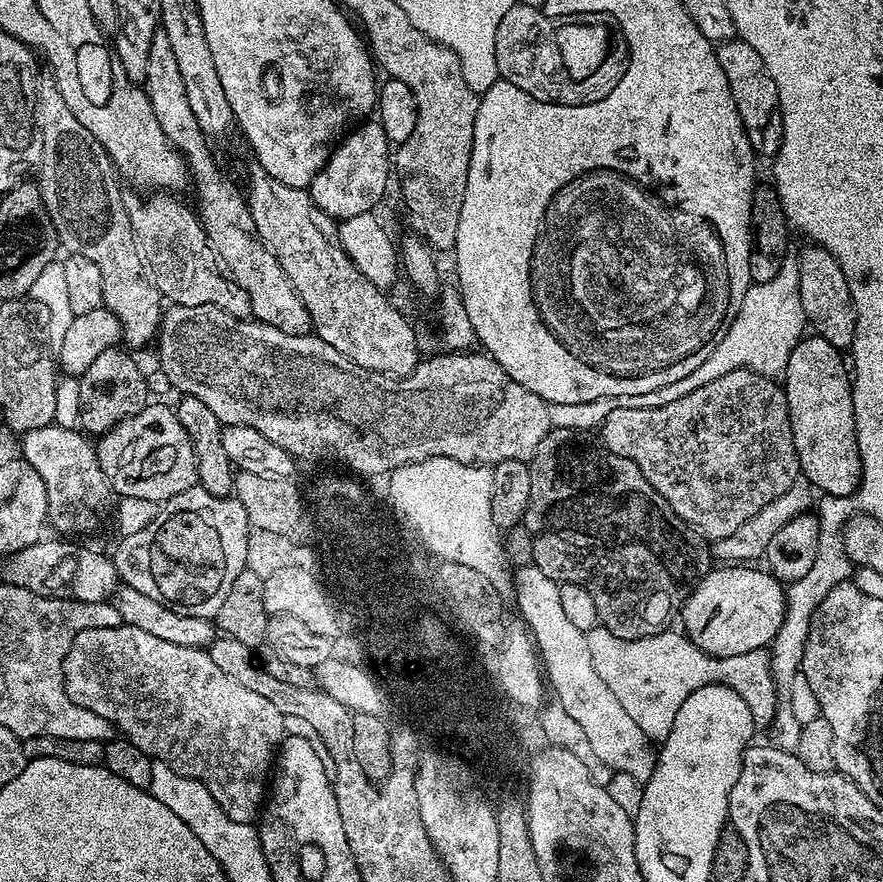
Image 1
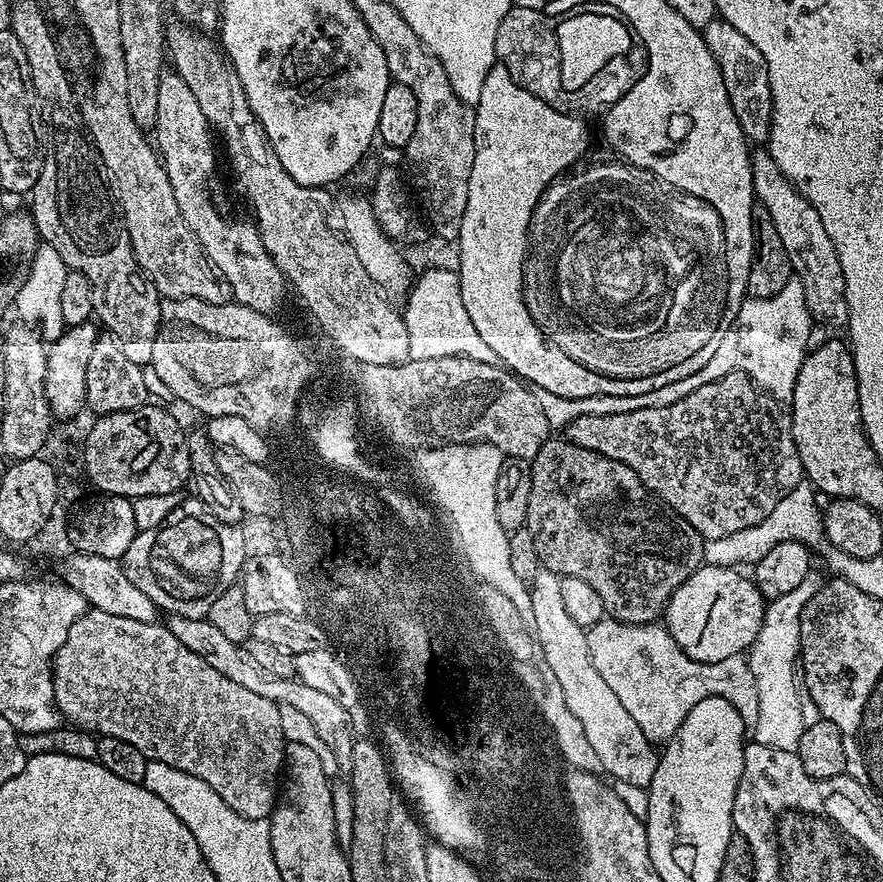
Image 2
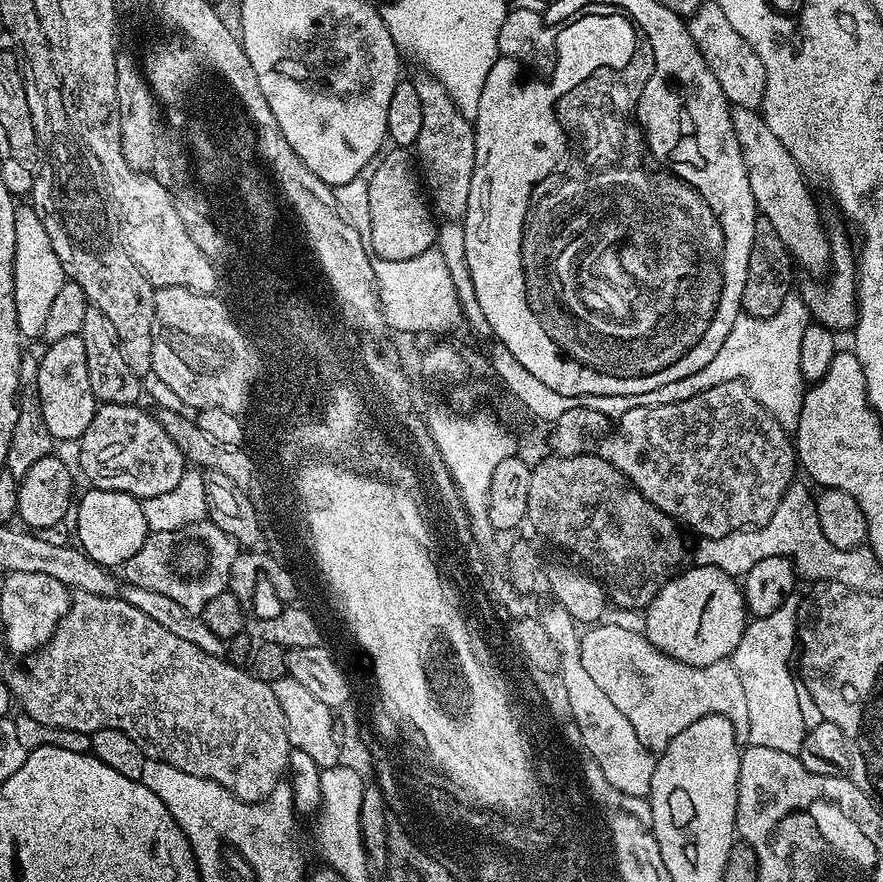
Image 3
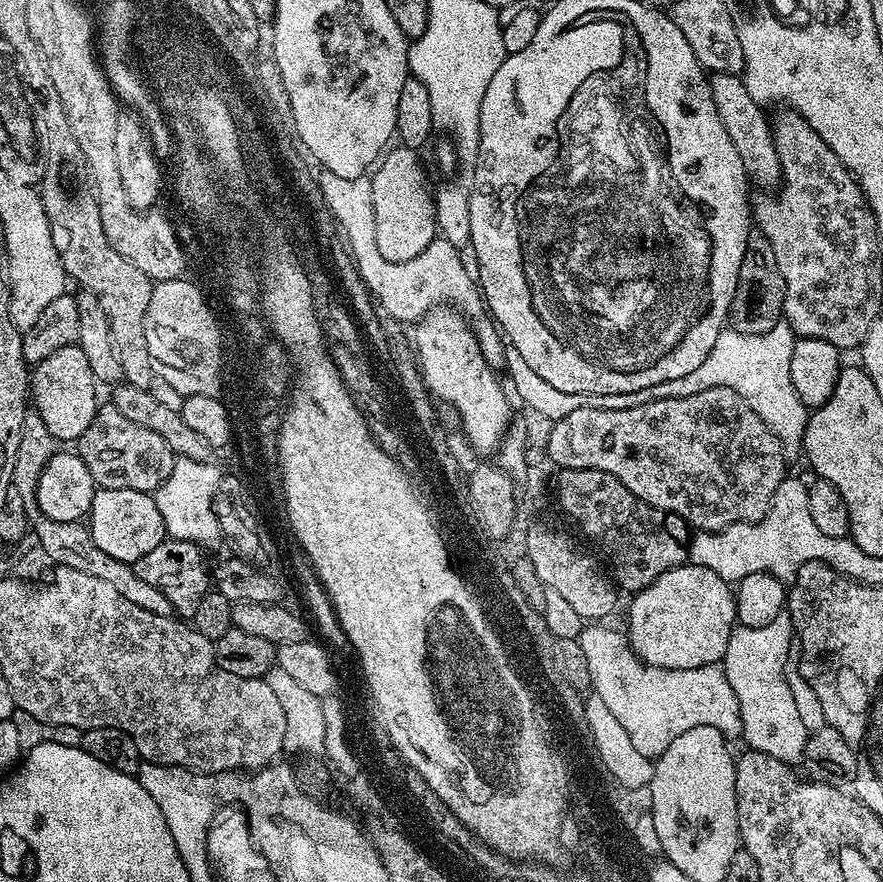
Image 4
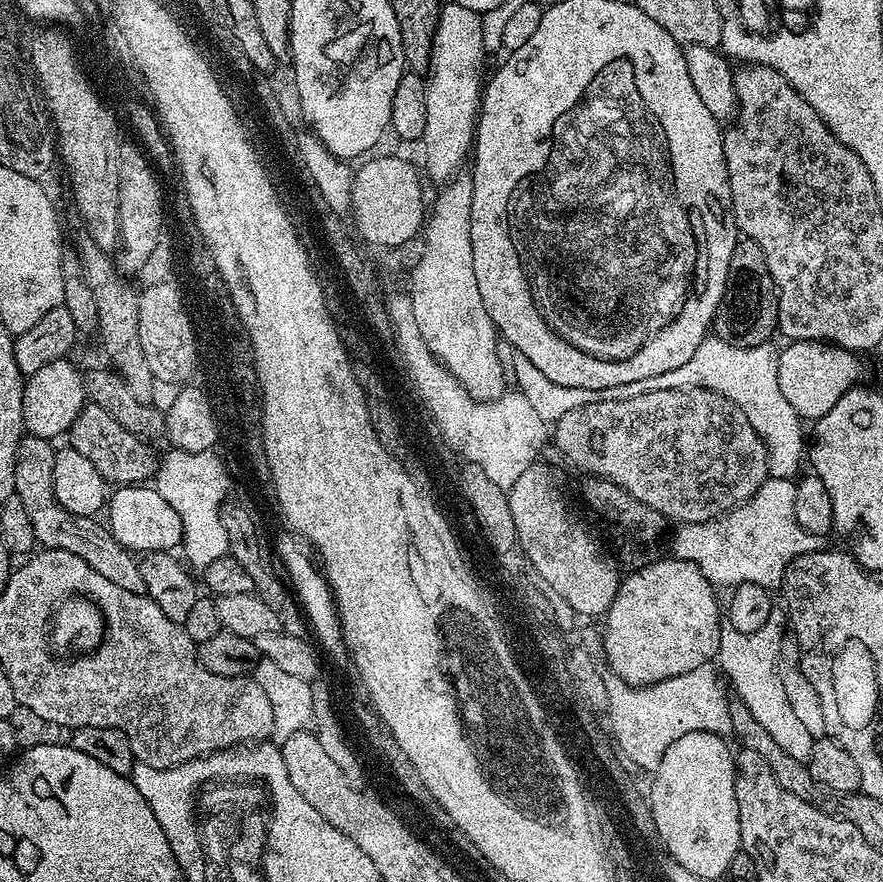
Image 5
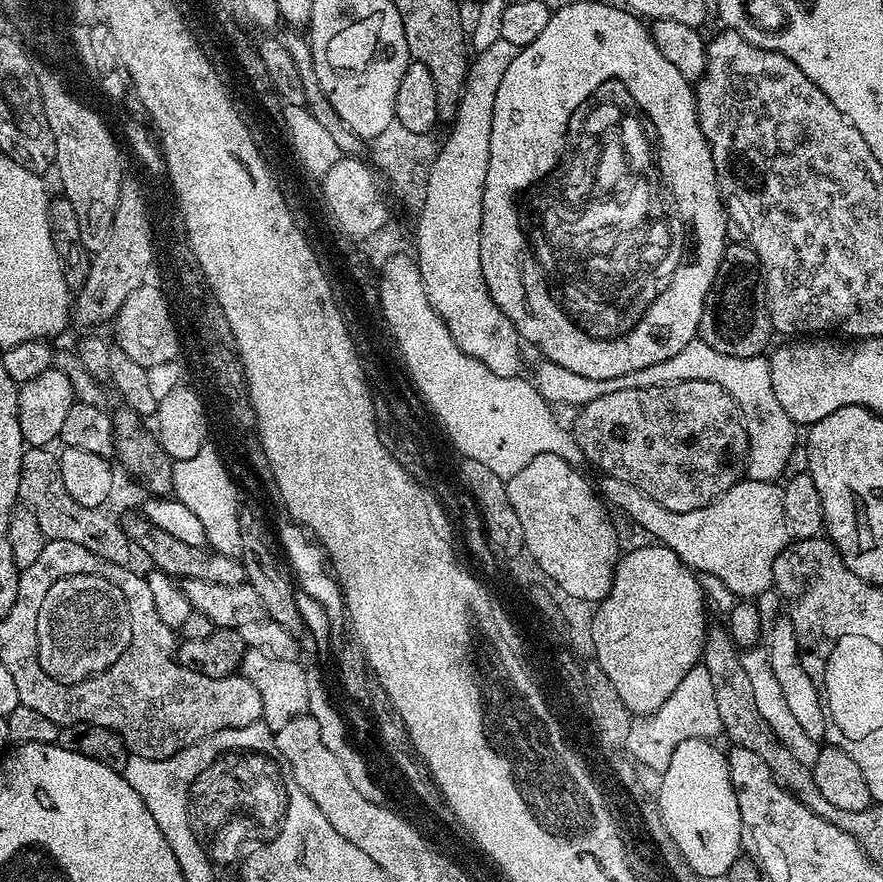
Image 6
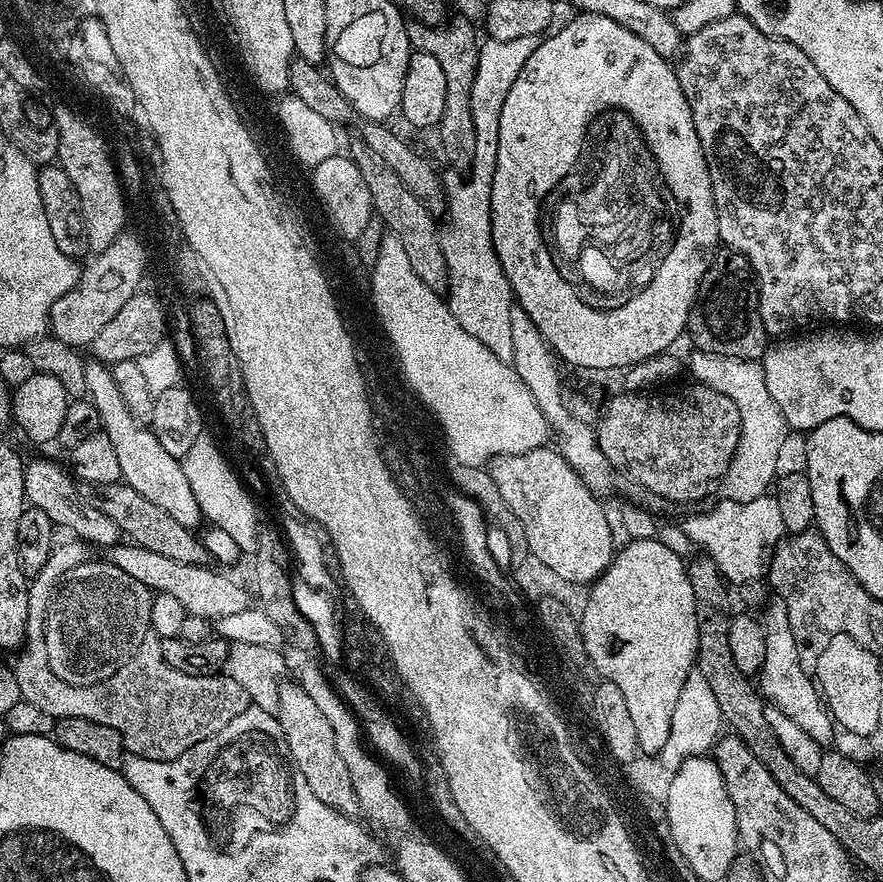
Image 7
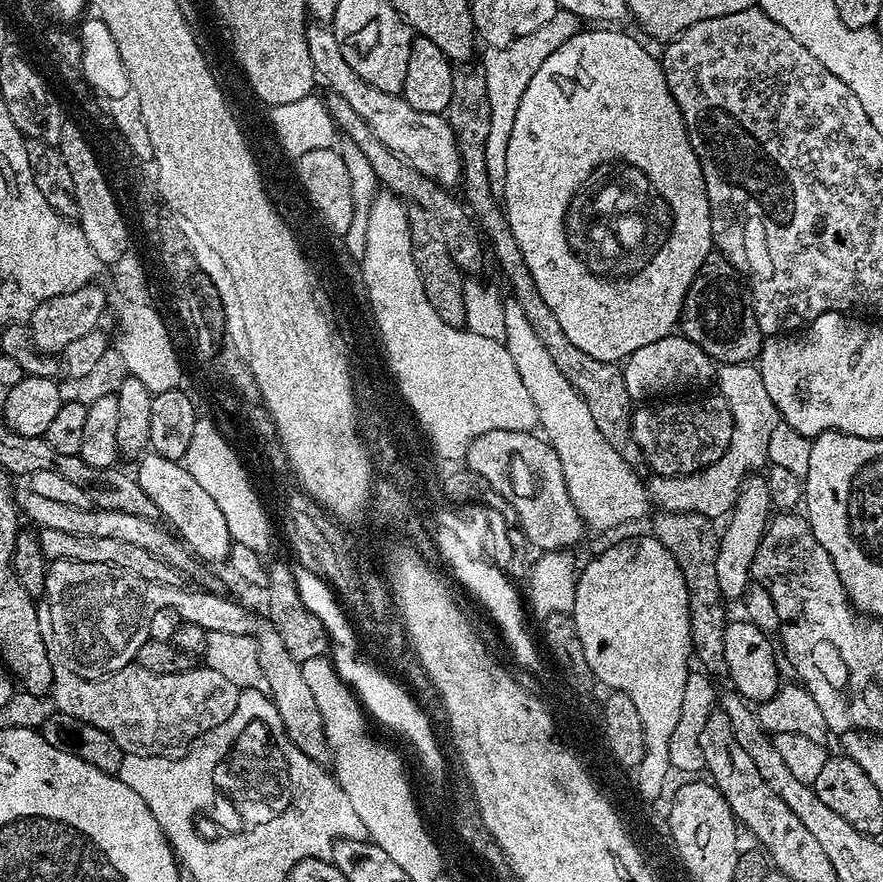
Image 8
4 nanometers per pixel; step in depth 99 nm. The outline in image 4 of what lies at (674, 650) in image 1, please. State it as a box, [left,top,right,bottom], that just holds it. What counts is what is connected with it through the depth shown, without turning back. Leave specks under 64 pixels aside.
[578,622,744,757]

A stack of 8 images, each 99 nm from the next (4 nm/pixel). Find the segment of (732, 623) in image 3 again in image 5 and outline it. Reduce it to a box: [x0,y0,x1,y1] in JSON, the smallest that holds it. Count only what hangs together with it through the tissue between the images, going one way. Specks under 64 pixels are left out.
[602,558,722,686]

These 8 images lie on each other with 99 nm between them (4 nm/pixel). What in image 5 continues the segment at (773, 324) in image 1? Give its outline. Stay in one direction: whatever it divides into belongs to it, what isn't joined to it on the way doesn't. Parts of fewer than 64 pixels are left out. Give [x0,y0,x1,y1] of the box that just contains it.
[611,334,806,477]

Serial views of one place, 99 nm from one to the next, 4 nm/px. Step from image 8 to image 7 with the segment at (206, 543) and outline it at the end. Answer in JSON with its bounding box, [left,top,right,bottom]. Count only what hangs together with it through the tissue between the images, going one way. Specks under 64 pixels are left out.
[86,358,203,530]

